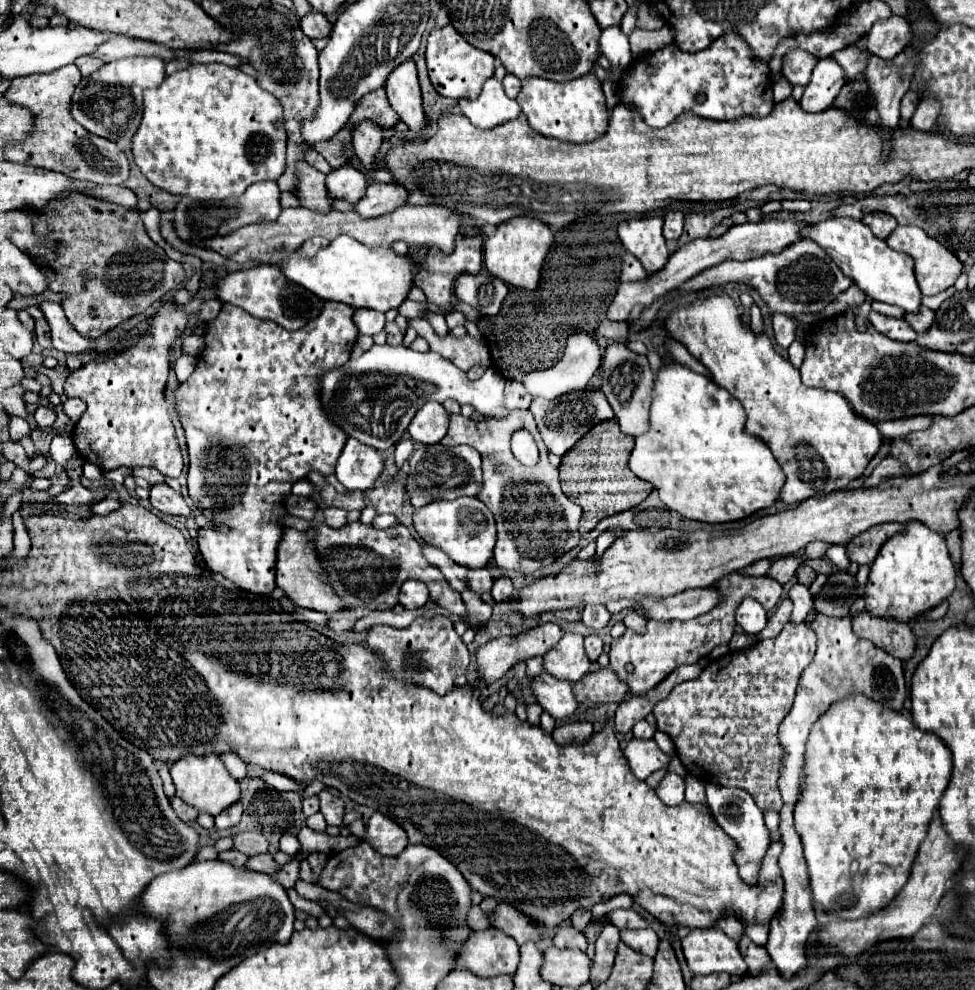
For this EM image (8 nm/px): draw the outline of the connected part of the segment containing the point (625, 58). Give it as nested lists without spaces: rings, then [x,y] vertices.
[[[620,24],[605,29],[601,33],[599,45],[601,45],[601,53],[609,59],[609,65],[611,65],[607,69],[609,73],[623,71],[631,65],[633,55],[631,55],[628,37],[621,32]]]

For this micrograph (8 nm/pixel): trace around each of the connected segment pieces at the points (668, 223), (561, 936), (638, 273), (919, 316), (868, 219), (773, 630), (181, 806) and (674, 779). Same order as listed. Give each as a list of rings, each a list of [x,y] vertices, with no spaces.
[[[671,211],[665,215],[665,225],[663,225],[663,235],[665,239],[679,239],[683,233],[683,213]]]
[[[561,925],[553,937],[553,945],[559,947],[559,949],[565,949],[565,947],[577,947],[581,951],[587,949],[587,939],[583,933],[575,931],[573,927],[569,925]]]
[[[627,251],[621,259],[621,273],[619,273],[619,281],[641,281],[651,277],[645,267]]]
[[[921,307],[917,313],[907,313],[905,315],[905,321],[917,331],[917,333],[923,333],[931,323],[933,323],[933,311],[927,309],[927,307]]]
[[[869,213],[861,219],[867,227],[871,227],[871,231],[879,237],[879,239],[885,239],[895,227],[897,227],[897,219],[893,215],[887,215],[887,213]]]
[[[784,599],[779,607],[777,607],[777,611],[769,617],[769,621],[767,621],[767,627],[761,631],[761,633],[757,633],[757,639],[761,641],[761,639],[769,639],[769,637],[775,637],[781,629],[783,629],[783,625],[785,625],[790,618],[792,612],[793,604],[790,599]]]
[[[169,797],[169,803],[171,803],[173,811],[179,815],[179,819],[183,819],[185,823],[193,823],[193,821],[197,819],[197,815],[199,815],[195,807],[187,805],[187,803],[185,803],[185,801],[181,801],[179,797]]]
[[[667,773],[655,791],[665,805],[679,805],[683,801],[683,791],[685,791],[683,777],[679,777],[677,773]]]

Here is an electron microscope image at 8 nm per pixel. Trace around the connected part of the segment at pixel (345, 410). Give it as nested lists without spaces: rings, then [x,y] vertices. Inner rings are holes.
[[[373,345],[363,355],[351,355],[345,365],[327,369],[319,377],[319,401],[329,421],[349,437],[385,451],[399,443],[411,419],[427,401],[443,403],[445,399],[455,399],[461,405],[473,405],[487,419],[505,419],[509,415],[505,407],[505,383],[505,377],[493,367],[479,381],[469,381],[465,371],[457,369],[439,353],[417,353],[405,345]]]

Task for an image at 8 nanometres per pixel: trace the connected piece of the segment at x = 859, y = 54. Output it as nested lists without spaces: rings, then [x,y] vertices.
[[[849,45],[837,51],[835,55],[831,55],[831,59],[835,59],[843,67],[847,79],[855,79],[859,73],[865,71],[865,65],[867,65],[867,55],[855,45]]]

